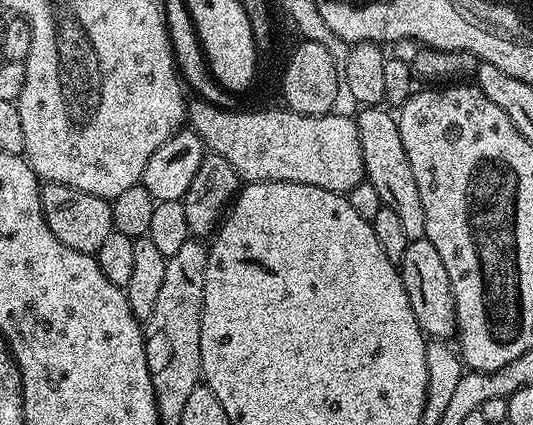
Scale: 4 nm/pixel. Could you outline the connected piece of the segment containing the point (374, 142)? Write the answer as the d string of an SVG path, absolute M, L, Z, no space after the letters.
M384 106L365 107L356 112L359 129L359 145L363 145L365 178L375 187L382 204L399 216L399 222L409 240L425 238L423 201L419 201L419 185L415 185L415 173L411 173L411 161L407 161L407 149L403 149L403 137L399 137L399 125L394 112Z

